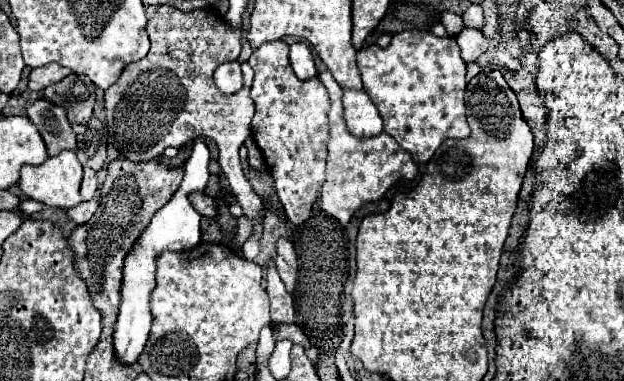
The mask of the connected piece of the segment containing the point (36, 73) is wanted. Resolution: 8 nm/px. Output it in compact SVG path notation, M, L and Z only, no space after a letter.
M45 64L45 66L33 68L29 76L29 90L43 90L45 86L55 84L69 74L71 74L69 68L63 68L59 64Z

